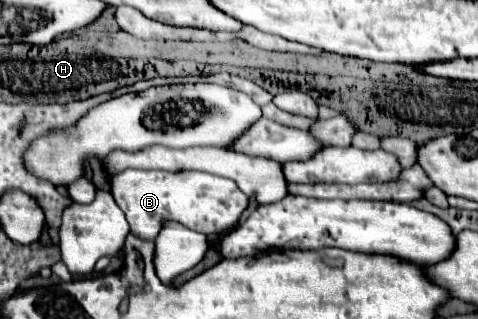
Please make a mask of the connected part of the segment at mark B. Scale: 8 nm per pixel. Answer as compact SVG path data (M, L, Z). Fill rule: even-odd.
M125 170L111 180L111 194L125 212L131 234L141 240L155 240L163 220L177 220L203 234L223 234L231 230L247 208L247 196L233 180L207 172L163 172L163 170Z

